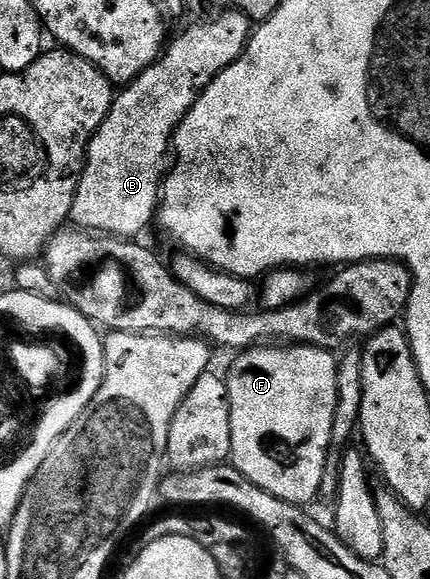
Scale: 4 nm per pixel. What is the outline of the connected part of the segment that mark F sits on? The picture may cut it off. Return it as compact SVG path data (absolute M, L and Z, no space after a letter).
M266 344L236 355L227 373L231 404L231 462L251 484L284 502L304 507L321 492L326 462L333 446L333 421L337 403L338 359L318 346Z

